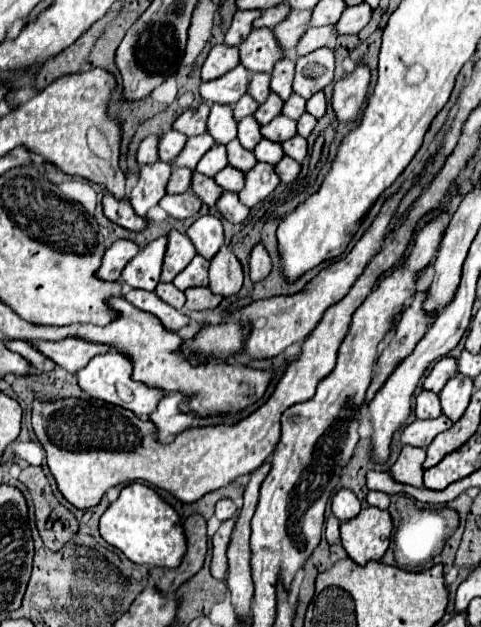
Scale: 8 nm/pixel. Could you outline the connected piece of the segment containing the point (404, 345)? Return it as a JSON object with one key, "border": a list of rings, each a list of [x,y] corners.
{"border":[[[415,294],[411,306],[403,312],[403,318],[399,320],[397,328],[395,328],[395,338],[385,346],[385,350],[381,352],[379,360],[377,360],[377,370],[375,370],[375,378],[371,380],[371,386],[367,390],[365,396],[365,406],[371,402],[371,398],[377,394],[377,390],[385,384],[385,380],[391,376],[391,372],[397,368],[399,362],[403,362],[415,348],[415,344],[423,338],[423,334],[427,332],[427,326],[431,322],[429,316],[423,314],[421,304],[423,304],[425,294]]]}

